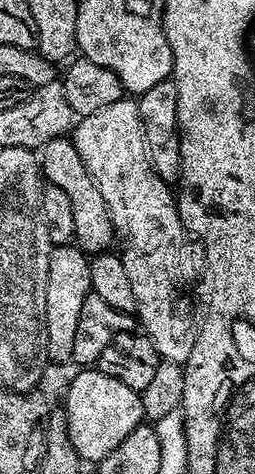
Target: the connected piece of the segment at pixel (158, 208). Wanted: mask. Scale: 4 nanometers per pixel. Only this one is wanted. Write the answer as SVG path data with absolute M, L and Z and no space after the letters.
M122 97L115 101L115 105L107 105L96 113L80 116L72 128L71 138L75 149L79 149L79 157L83 157L83 165L87 165L87 173L91 173L95 185L99 185L99 193L103 193L103 201L107 201L107 213L111 213L119 247L121 243L119 254L123 269L127 269L131 289L135 293L135 315L140 330L151 341L151 345L155 345L157 354L164 362L183 365L191 357L191 349L197 340L193 299L181 284L181 238L186 238L187 232L177 212L177 200L170 184L159 178L149 160L143 141L143 121L139 117L136 102L132 98Z

